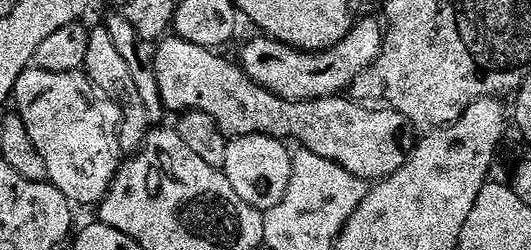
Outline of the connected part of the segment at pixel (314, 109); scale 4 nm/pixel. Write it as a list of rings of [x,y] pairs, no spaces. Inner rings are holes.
[[[175,34],[169,35],[167,38],[161,39],[159,43],[155,45],[156,49],[156,77],[158,78],[158,90],[160,91],[160,103],[166,109],[176,112],[175,114],[183,114],[189,110],[193,112],[205,112],[210,114],[210,118],[214,118],[214,122],[224,131],[224,135],[229,138],[235,138],[237,136],[275,136],[277,138],[289,138],[293,136],[297,141],[297,145],[306,147],[310,151],[332,160],[336,164],[340,164],[347,172],[359,177],[360,180],[365,182],[379,182],[385,180],[387,176],[392,176],[398,170],[404,168],[404,164],[408,161],[409,156],[412,155],[412,149],[414,147],[414,139],[412,140],[412,132],[414,133],[413,125],[409,124],[408,120],[401,114],[396,112],[393,108],[387,106],[365,106],[363,103],[357,102],[355,99],[347,98],[343,95],[339,96],[326,96],[320,100],[297,100],[295,102],[290,100],[284,100],[281,96],[275,96],[273,92],[268,92],[267,89],[255,83],[245,73],[239,63],[227,60],[226,57],[220,56],[219,51],[203,48],[198,46],[194,42],[186,42],[180,36]]]

